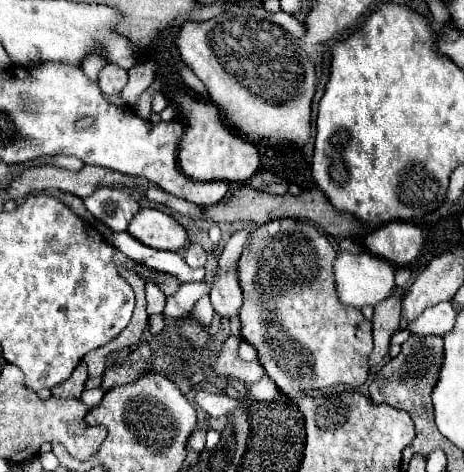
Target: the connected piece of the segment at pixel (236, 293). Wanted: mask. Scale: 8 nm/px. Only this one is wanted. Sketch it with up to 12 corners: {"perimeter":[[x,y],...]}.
{"perimeter":[[237,263],[217,275],[211,303],[221,319],[239,313],[243,291]]}

